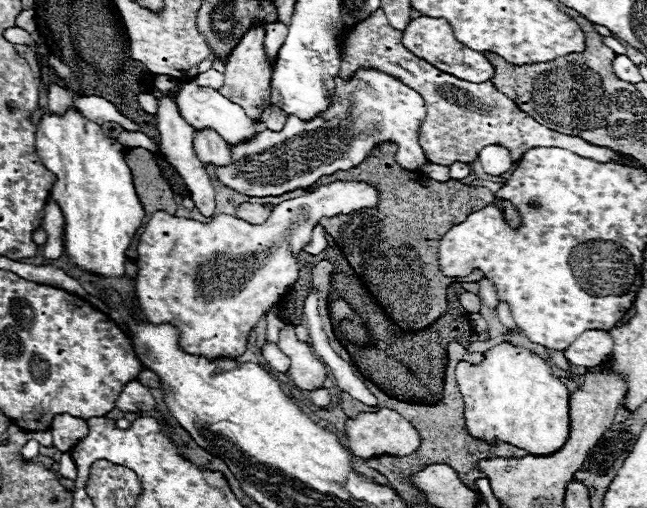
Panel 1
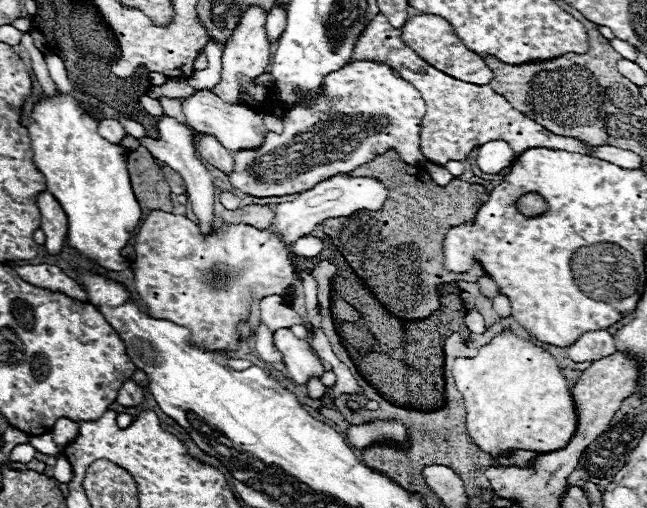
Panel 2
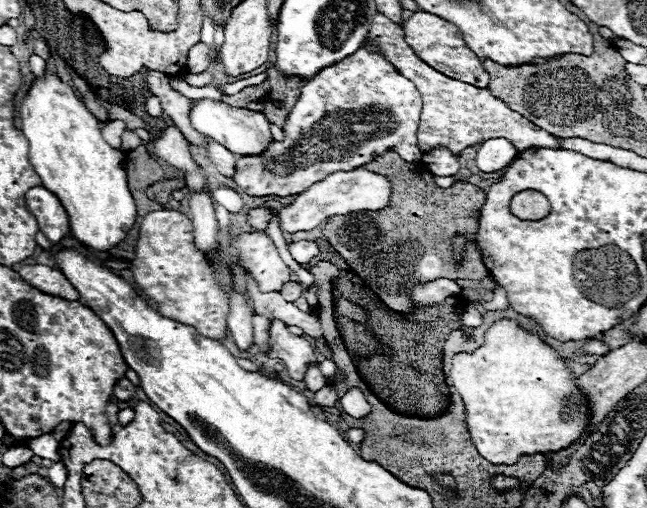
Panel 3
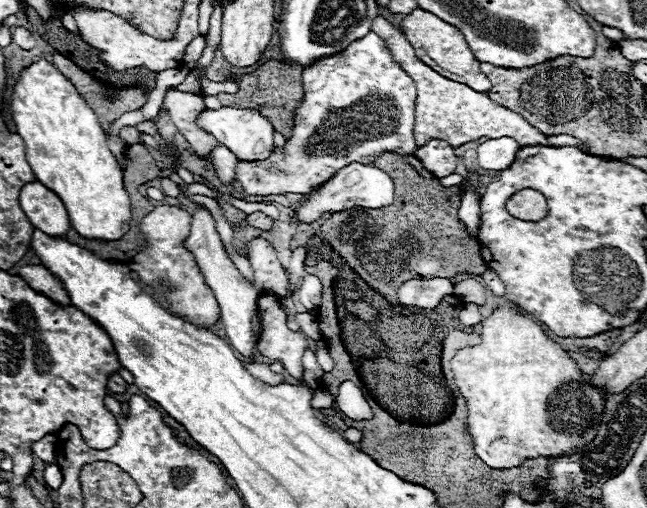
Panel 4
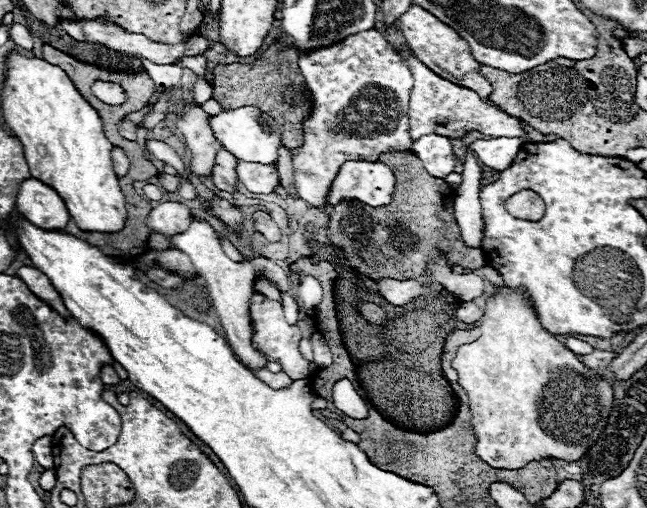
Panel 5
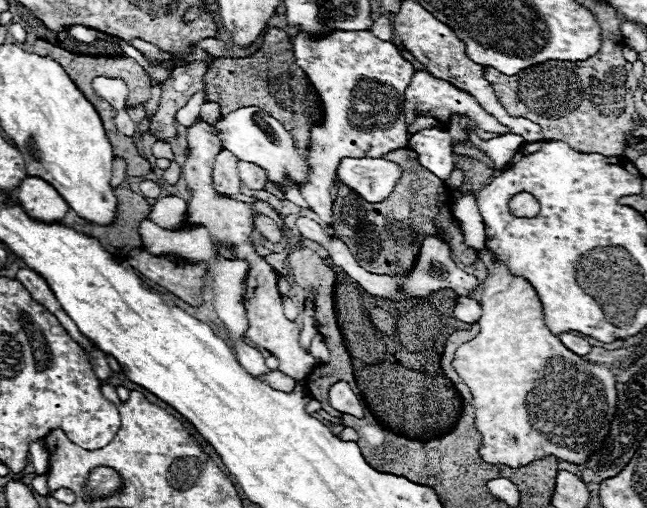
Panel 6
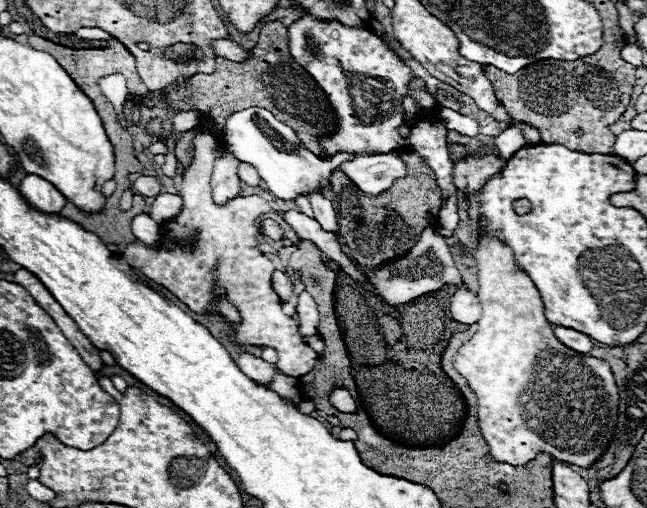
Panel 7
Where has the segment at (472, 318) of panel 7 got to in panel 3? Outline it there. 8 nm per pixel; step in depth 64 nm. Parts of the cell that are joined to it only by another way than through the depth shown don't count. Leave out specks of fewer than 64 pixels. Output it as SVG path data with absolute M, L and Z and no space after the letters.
M468 304L462 314L462 324L468 328L478 328L482 324L482 314L474 308L474 304Z

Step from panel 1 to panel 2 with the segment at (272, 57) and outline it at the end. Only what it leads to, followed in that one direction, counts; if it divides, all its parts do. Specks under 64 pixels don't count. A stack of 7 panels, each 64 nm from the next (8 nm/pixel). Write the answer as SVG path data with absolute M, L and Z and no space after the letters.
M274 6L272 12L270 12L268 18L266 18L266 32L268 32L270 44L276 44L276 42L280 40L284 28L286 28L286 14L284 14L284 8Z

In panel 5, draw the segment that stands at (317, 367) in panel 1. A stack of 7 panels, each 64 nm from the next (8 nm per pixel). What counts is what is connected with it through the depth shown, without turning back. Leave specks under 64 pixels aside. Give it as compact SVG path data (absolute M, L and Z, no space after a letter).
M258 278L256 284L254 284L254 296L250 300L250 318L252 318L252 324L254 324L252 340L256 344L256 350L260 350L270 360L276 360L282 366L282 370L288 372L288 376L292 376L292 380L308 378L308 362L304 360L304 356L298 350L300 340L302 340L304 334L298 326L290 326L284 320L280 292L278 292L276 286L272 286L264 278Z

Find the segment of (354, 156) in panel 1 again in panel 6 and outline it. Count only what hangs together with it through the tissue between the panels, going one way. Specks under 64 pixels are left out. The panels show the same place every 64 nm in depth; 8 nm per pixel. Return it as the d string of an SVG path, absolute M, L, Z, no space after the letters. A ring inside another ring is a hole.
M370 30L332 32L326 38L310 40L302 32L292 38L296 64L306 72L316 94L322 98L324 118L310 128L306 160L310 174L300 192L310 208L326 222L332 222L332 188L342 158L380 158L392 150L408 148L408 124L404 114L404 92L412 82L414 66L404 60L392 42L376 38ZM240 162L238 164L238 174L240 174L242 184L246 184L250 190L264 190L266 184L270 182L266 170L262 170L260 166L250 164L250 162Z

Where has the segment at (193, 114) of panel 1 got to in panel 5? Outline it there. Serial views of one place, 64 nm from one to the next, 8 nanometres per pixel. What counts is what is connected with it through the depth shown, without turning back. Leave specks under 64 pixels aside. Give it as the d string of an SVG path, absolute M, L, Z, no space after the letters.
M244 106L236 110L222 110L218 116L208 116L208 124L220 144L232 152L238 160L244 162L260 162L260 164L276 164L278 146L280 146L280 130L276 122L260 112L258 108Z

